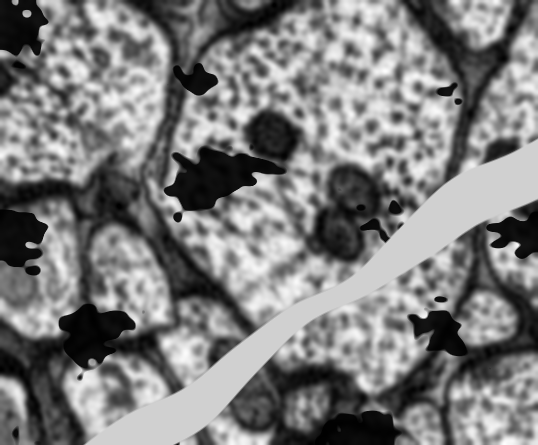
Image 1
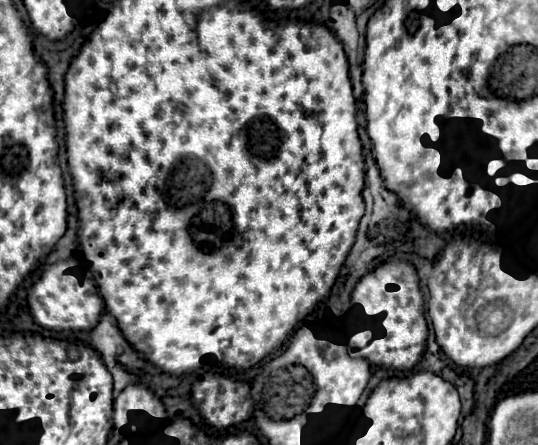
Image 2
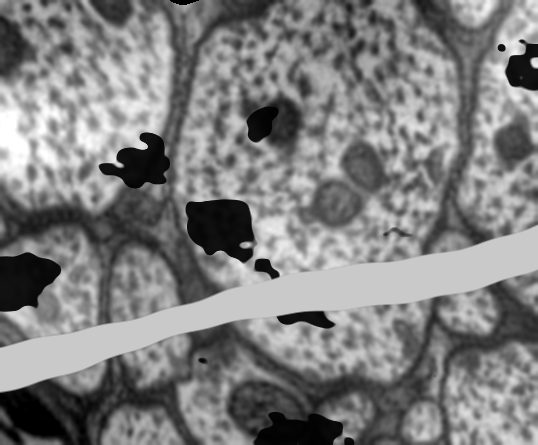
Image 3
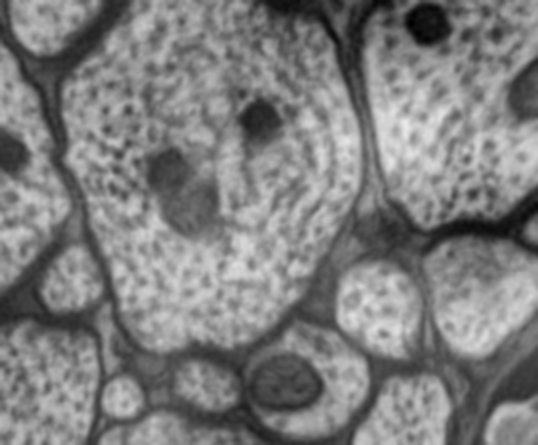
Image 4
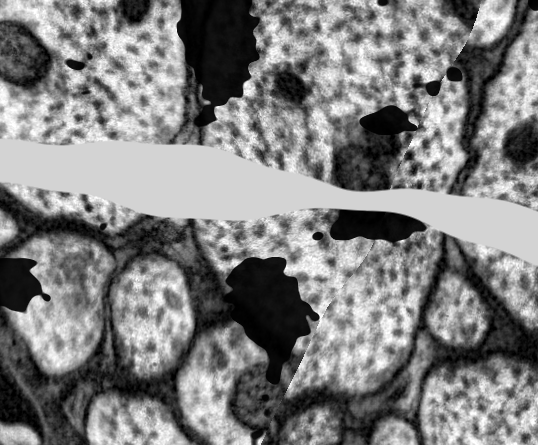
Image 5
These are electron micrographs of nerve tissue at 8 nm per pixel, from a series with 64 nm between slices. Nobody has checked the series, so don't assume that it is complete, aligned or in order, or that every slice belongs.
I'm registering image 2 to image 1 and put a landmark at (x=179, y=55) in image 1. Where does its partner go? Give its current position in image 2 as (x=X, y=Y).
(x=363, y=51)

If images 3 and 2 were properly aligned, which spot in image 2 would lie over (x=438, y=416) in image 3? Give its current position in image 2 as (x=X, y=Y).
(x=117, y=404)

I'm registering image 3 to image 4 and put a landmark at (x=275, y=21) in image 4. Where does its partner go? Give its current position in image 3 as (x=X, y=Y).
(x=261, y=20)

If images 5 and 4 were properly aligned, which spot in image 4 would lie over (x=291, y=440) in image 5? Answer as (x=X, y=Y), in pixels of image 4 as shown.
(x=225, y=387)

